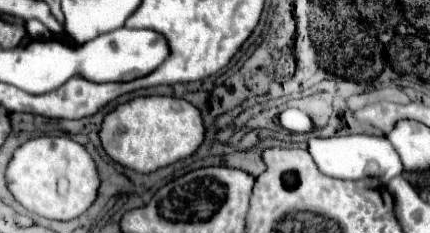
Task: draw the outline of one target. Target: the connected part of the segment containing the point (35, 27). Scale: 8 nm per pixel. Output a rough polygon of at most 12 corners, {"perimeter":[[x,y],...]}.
{"perimeter":[[37,19],[26,22],[32,40],[50,39],[52,33]]}

